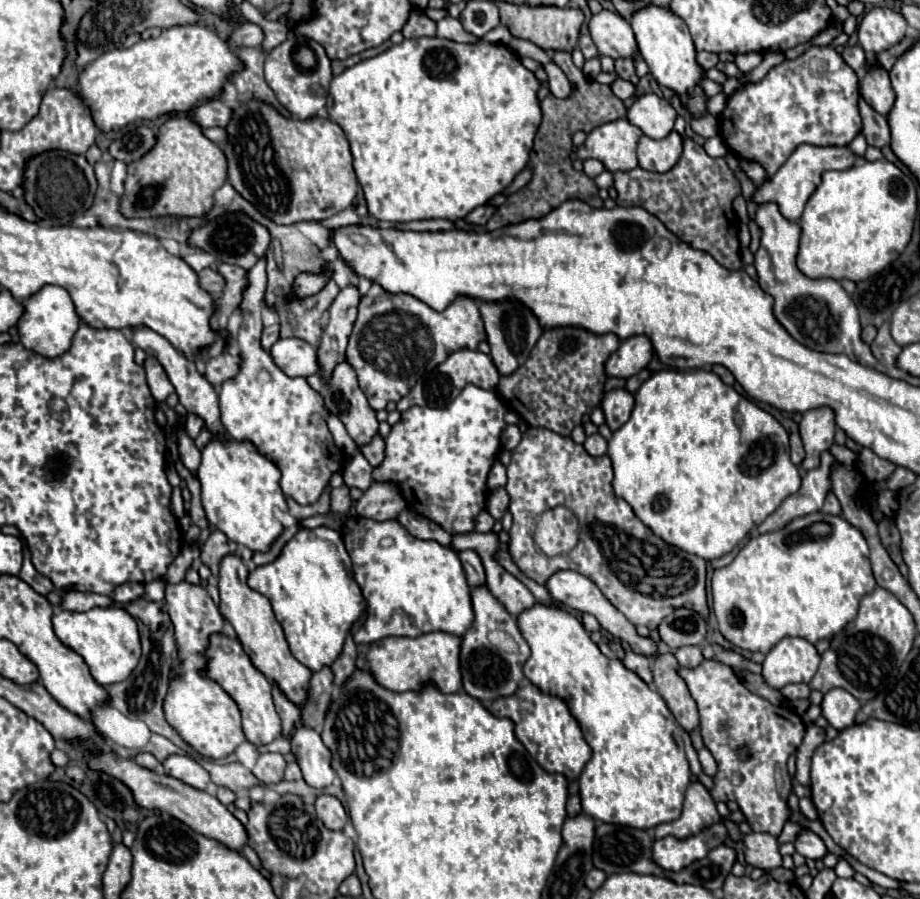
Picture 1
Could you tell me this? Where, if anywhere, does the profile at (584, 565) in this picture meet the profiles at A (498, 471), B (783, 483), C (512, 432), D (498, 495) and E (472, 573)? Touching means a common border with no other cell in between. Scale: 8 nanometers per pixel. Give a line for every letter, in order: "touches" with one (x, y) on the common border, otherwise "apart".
A: touches (506, 476)
B: touches (641, 519)
C: touches (518, 441)
D: touches (508, 496)
E: apart

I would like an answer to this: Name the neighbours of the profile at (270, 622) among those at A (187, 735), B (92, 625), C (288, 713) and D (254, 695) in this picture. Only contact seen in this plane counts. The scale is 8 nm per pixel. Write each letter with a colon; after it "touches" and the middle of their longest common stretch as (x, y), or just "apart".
A: touches (220, 612)
B: apart
C: touches (285, 694)
D: touches (252, 661)

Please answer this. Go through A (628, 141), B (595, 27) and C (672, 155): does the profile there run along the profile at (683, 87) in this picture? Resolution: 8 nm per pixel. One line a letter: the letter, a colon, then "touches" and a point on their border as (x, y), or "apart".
A: apart
B: touches (635, 38)
C: apart

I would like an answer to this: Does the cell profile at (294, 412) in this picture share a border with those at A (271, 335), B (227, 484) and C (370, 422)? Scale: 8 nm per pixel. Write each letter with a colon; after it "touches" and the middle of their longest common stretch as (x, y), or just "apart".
A: touches (261, 342)
B: touches (265, 457)
C: touches (323, 400)

